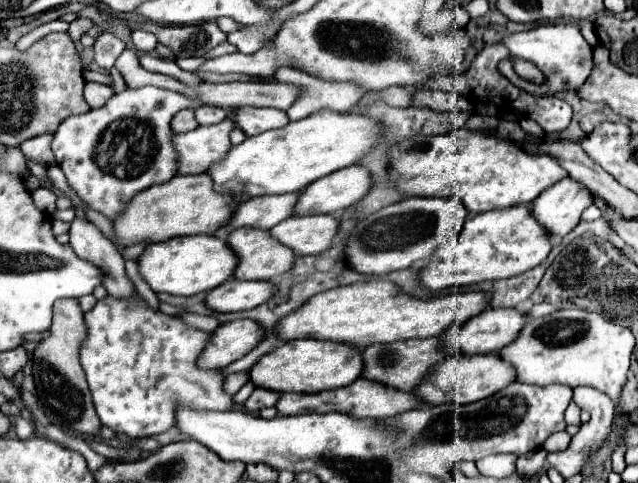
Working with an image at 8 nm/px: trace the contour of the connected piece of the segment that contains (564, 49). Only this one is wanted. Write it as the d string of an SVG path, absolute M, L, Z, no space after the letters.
M568 22L568 24L554 24L554 26L544 26L544 28L536 28L536 30L528 30L528 32L518 32L518 34L510 34L504 38L504 46L510 50L512 56L516 58L526 58L532 62L542 62L542 74L544 74L544 82L542 84L534 84L528 82L524 78L520 78L514 68L512 62L502 60L498 64L498 70L518 88L532 92L532 94L554 94L560 90L574 90L578 88L592 72L594 68L594 58L592 58L592 46L586 42L586 38L580 32L578 22Z

